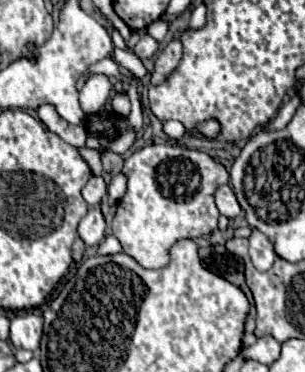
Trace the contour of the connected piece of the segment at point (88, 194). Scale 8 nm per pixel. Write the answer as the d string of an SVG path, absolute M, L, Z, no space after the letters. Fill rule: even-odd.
M91 177L83 189L83 197L91 207L97 207L105 193L107 193L107 185L105 185L103 177Z

